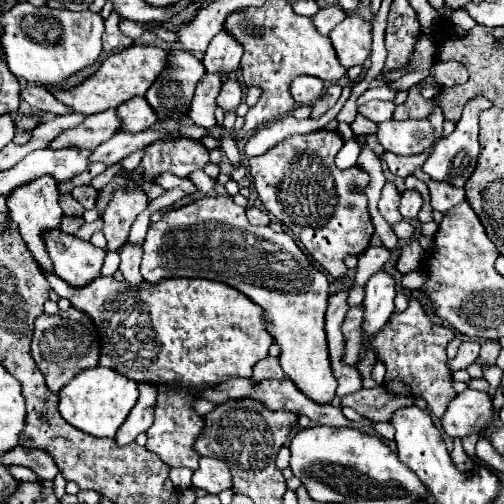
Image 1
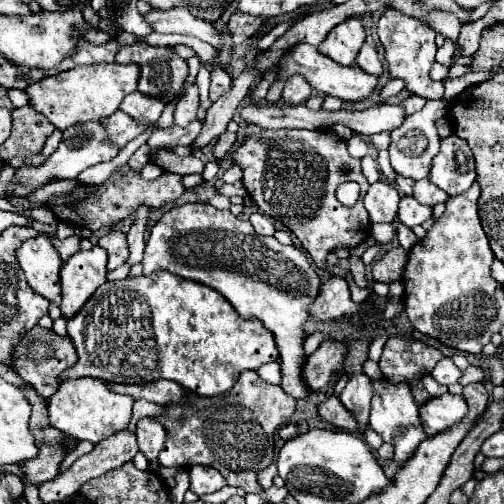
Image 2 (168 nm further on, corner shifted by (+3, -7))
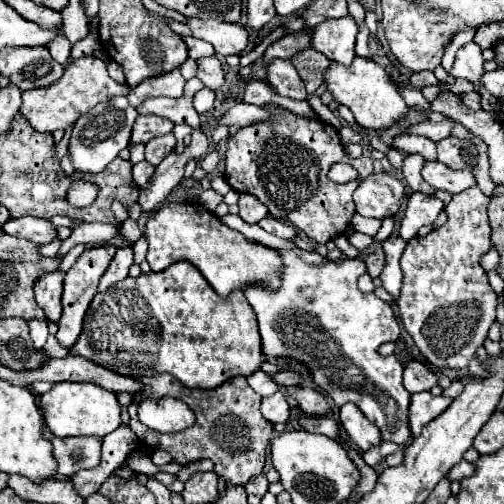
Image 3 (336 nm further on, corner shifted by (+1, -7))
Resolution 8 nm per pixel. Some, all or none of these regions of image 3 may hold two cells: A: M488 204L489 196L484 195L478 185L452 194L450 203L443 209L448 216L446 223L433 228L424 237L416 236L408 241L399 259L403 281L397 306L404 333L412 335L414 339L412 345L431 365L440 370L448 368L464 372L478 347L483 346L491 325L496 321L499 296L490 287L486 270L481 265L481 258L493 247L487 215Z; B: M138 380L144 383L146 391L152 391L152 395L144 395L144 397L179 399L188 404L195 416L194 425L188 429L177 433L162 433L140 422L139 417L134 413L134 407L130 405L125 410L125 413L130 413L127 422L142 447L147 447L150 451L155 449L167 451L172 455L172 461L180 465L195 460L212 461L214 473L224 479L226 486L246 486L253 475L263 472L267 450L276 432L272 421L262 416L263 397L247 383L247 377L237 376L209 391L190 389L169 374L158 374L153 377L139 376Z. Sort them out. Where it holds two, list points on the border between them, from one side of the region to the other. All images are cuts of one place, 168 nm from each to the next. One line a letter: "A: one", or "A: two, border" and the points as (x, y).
A: one
B: one

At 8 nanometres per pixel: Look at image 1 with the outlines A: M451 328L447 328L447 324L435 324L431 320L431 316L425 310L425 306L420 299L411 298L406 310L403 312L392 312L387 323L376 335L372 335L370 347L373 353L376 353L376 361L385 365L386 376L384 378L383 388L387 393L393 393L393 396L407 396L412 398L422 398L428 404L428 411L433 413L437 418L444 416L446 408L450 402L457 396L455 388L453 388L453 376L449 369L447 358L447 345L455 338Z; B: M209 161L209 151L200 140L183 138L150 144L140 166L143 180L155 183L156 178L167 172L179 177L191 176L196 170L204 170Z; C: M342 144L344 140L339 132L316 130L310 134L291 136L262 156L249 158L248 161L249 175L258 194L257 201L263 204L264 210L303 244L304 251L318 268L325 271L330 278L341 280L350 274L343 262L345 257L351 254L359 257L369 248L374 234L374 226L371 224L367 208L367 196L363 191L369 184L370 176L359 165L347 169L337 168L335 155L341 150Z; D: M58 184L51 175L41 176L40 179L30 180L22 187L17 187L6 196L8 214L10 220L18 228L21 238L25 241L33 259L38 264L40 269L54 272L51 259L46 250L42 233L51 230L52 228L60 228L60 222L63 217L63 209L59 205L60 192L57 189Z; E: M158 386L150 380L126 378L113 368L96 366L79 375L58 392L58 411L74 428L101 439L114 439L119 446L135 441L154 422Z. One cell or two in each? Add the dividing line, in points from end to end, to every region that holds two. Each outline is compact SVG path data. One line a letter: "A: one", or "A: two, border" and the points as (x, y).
A: one
B: one
C: one
D: one
E: two, border (138, 380), (137, 388), (139, 395), (127, 417), (113, 436), (114, 438)

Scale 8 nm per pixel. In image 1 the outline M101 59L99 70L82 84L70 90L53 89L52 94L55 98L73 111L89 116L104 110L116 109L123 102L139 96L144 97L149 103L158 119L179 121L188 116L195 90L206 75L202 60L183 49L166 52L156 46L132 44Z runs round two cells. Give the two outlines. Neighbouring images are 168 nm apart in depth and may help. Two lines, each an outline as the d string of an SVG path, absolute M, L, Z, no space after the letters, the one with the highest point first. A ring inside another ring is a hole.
M130 45L101 58L102 64L97 72L70 90L53 89L52 94L60 103L75 112L89 116L104 110L116 109L119 105L136 96L144 97L154 80L169 67L169 53L156 46Z
M171 50L169 53L169 67L154 80L151 88L147 90L144 99L156 112L157 118L173 119L176 121L188 116L195 90L206 75L206 68L202 60L198 60L193 53L185 50Z

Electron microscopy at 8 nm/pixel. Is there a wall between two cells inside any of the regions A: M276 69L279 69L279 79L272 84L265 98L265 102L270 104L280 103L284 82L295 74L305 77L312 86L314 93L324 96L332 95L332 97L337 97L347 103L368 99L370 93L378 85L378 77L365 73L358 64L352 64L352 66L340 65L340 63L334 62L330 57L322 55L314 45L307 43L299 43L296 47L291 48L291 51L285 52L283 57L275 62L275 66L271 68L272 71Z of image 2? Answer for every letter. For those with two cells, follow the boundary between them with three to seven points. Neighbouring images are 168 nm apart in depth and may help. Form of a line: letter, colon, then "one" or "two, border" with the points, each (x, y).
A: one

